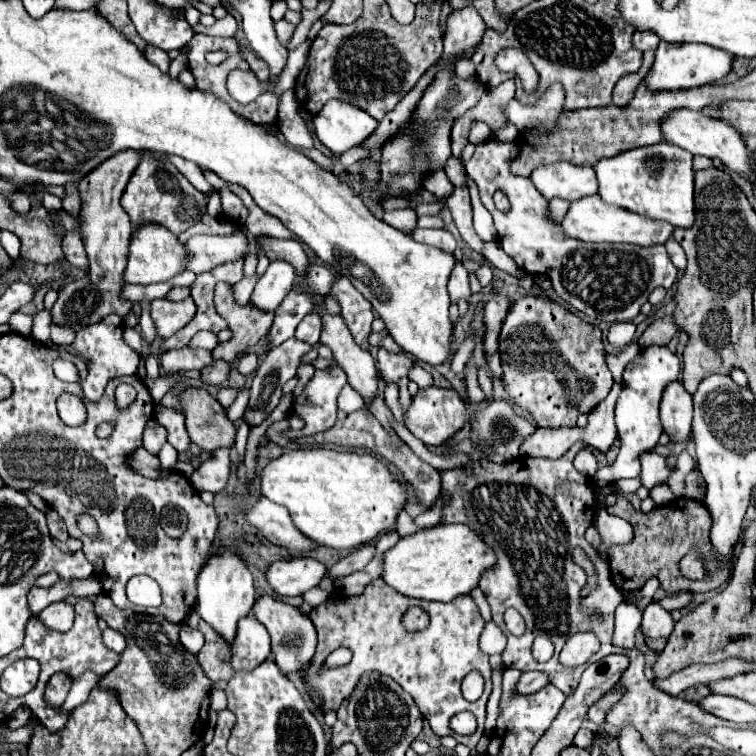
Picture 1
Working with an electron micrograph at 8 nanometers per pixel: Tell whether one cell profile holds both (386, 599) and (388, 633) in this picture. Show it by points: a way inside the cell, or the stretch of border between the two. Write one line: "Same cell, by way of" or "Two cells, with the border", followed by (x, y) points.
Same cell, by way of (393, 622)

